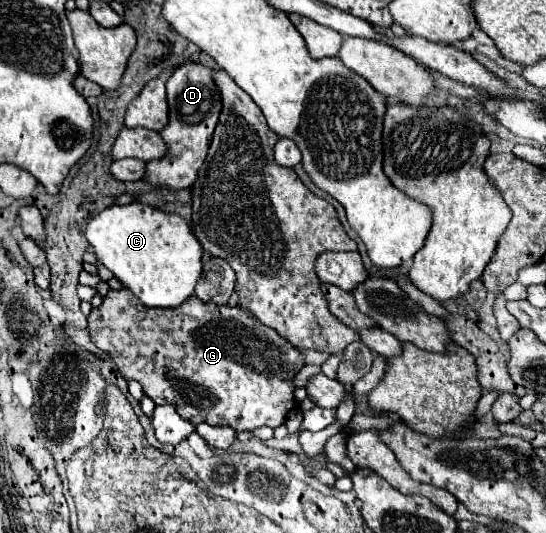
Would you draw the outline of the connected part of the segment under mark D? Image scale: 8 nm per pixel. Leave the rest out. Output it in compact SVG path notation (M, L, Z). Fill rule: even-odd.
M193 61L181 63L167 79L167 99L169 99L169 125L161 131L161 135L169 145L169 153L163 159L147 163L145 179L149 179L155 185L179 191L191 187L193 181L197 179L197 169L201 167L207 155L211 135L219 121L221 93L213 81L213 69Z

